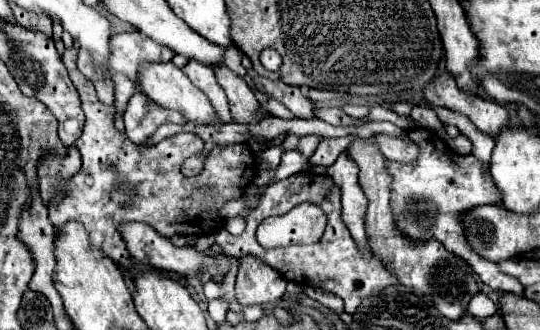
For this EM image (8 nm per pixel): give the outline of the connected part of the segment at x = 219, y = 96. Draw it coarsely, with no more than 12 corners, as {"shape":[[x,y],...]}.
{"shape":[[189,61],[183,73],[209,97],[223,123],[231,123],[225,91],[213,69]]}

